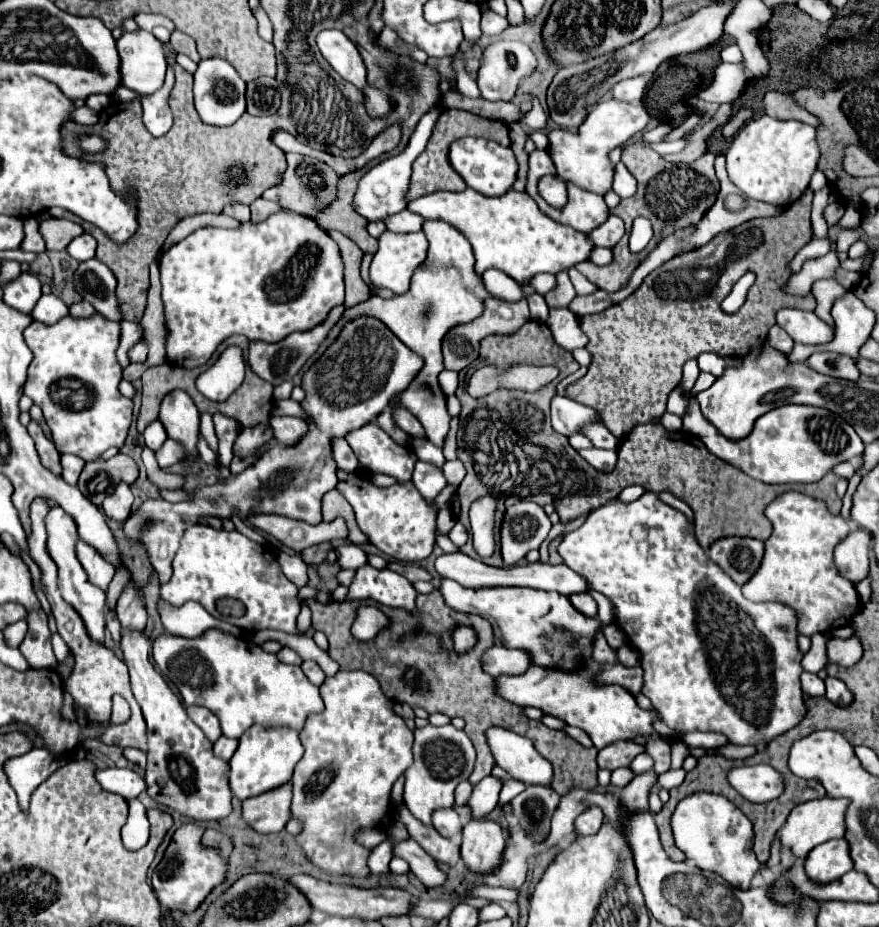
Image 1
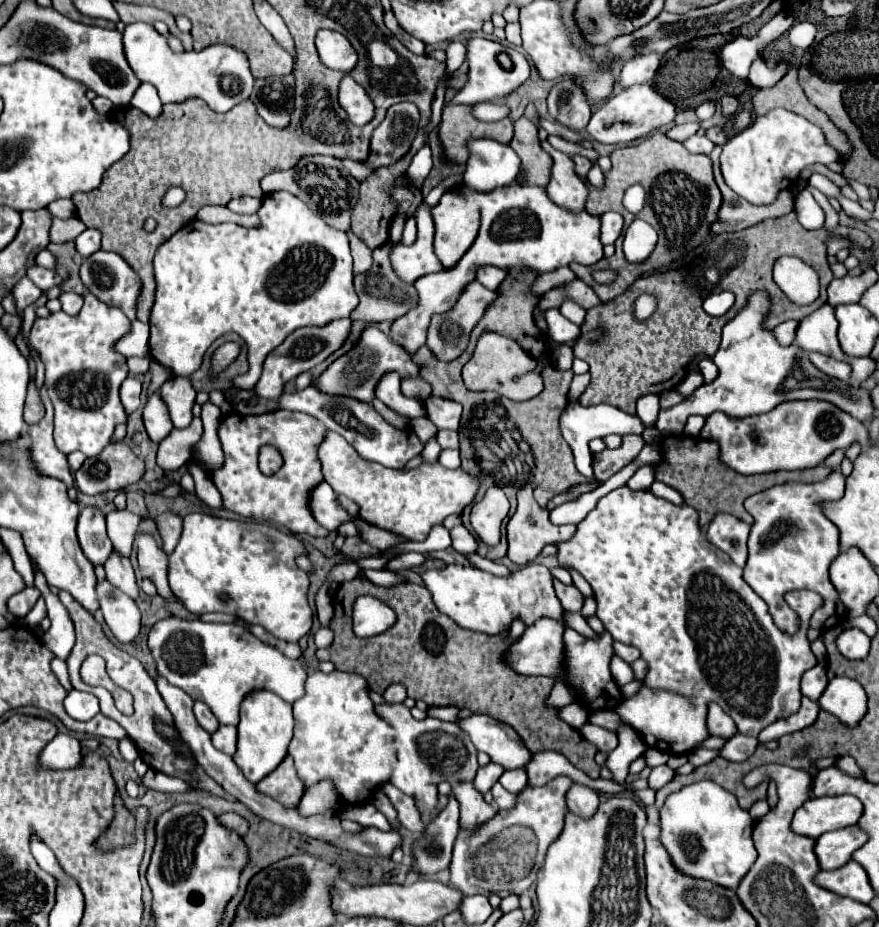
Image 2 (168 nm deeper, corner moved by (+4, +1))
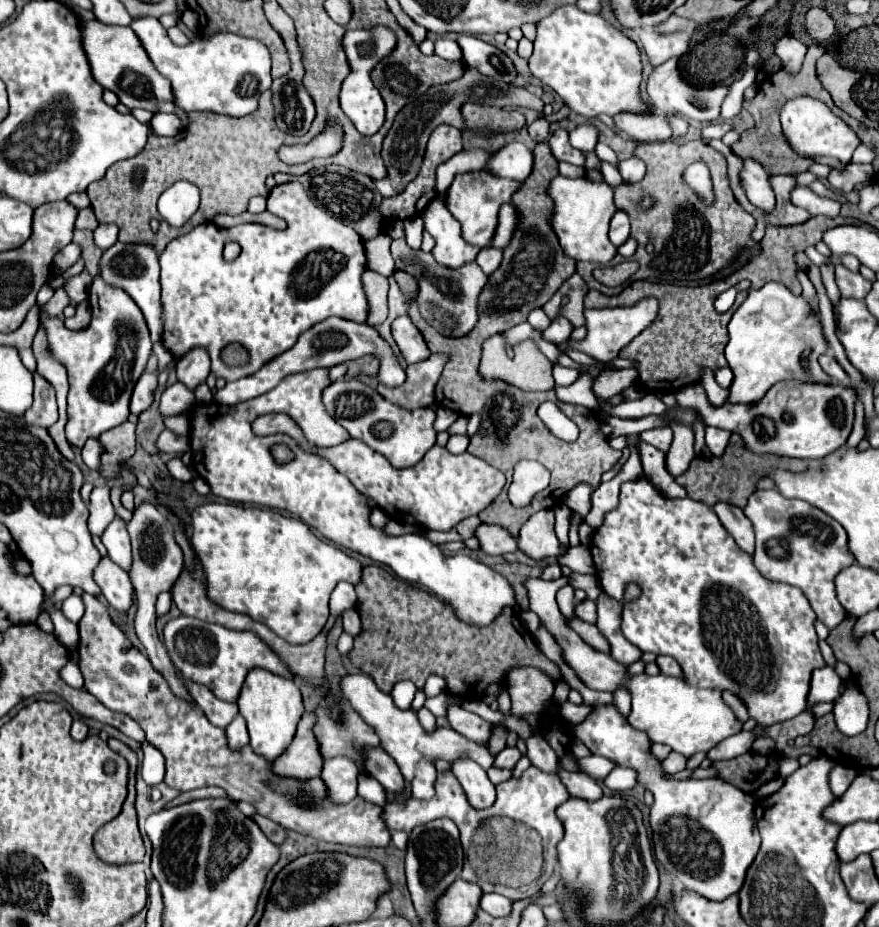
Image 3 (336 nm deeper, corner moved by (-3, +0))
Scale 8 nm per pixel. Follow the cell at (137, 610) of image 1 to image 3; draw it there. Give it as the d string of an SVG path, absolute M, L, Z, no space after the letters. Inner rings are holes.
M114 517L114 523L106 527L106 531L102 533L102 543L106 545L110 559L118 563L122 569L130 571L130 565L132 565L130 537L126 531L126 523L120 517Z

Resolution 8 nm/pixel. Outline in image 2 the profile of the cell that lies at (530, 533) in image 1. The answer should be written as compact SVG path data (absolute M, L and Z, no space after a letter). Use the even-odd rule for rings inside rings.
M525 486L517 492L517 498L519 498L519 506L517 506L517 512L511 516L509 524L507 524L507 542L509 542L509 550L507 550L507 556L511 562L515 564L527 564L531 562L543 546L547 544L553 544L553 542L563 542L567 538L573 536L575 532L575 526L567 524L567 526L555 526L551 520L549 520L549 512L545 508L541 508L535 498L533 498L533 486Z

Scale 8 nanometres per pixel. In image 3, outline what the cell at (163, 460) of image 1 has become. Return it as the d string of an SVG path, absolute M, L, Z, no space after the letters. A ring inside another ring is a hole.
M178 457L170 459L166 465L168 465L168 471L170 471L172 477L176 477L176 479L180 479L180 481L192 481L192 479L194 479L194 475L188 473L188 467L186 467Z

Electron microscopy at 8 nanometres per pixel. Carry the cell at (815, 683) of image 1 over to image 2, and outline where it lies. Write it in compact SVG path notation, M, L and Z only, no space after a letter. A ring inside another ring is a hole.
M817 664L817 666L813 666L811 670L807 670L803 674L803 678L801 678L801 692L803 692L803 696L807 696L811 700L817 700L823 694L827 682L829 680L827 680L825 666Z

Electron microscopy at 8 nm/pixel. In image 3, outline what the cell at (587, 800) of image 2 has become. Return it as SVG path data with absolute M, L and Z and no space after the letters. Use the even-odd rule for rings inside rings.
M558 769L558 777L564 783L564 787L568 789L568 793L572 797L580 797L580 799L600 799L602 789L600 785L588 777L582 771L566 771L566 769Z

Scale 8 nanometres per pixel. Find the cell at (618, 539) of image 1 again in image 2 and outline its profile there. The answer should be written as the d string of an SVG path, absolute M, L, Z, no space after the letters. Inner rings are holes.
M621 486L613 492L609 492L607 496L603 496L599 502L597 502L597 508L591 510L579 524L577 524L577 532L565 540L565 542L557 542L557 560L559 560L559 566L563 568L571 568L575 572L579 572L593 588L593 594L595 594L595 600L597 600L597 618L605 624L607 632L623 642L623 644L629 644L629 646L635 646L641 650L641 658L647 662L647 676L643 680L643 684L651 690L667 690L667 692L673 692L673 694L683 694L685 698L691 698L691 700L701 700L705 704L711 704L711 702L717 702L733 720L735 720L735 726L739 730L739 734L745 734L745 736L753 736L757 738L759 732L781 720L781 718L787 718L791 714L795 714L801 706L801 690L799 690L799 680L801 680L801 674L809 668L813 668L817 664L811 648L809 648L809 640L807 640L807 628L809 628L809 618L811 614L823 604L823 600L819 598L819 594L815 592L809 592L809 590L793 590L793 592L787 592L785 594L785 602L799 614L801 618L801 626L795 634L783 634L781 630L777 630L777 626L773 624L771 620L771 614L767 610L767 604L743 582L741 574L743 570L739 566L735 566L729 556L725 552L719 552L719 548L715 548L713 544L707 542L703 530L699 528L699 516L695 514L695 510L687 504L683 506L675 506L663 498L657 498L653 496L649 490L629 490L627 486Z

